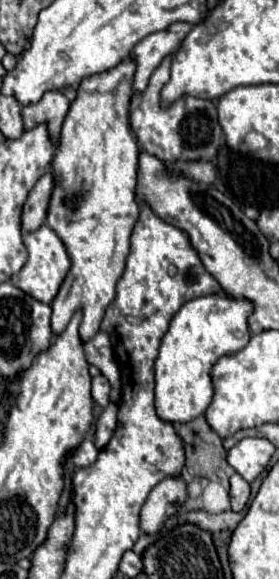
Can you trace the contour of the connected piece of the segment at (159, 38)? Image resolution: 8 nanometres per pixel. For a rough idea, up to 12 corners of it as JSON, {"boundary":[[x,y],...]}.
{"boundary":[[175,22],[145,36],[131,52],[137,60],[133,88],[143,92],[161,60],[193,28]]}

